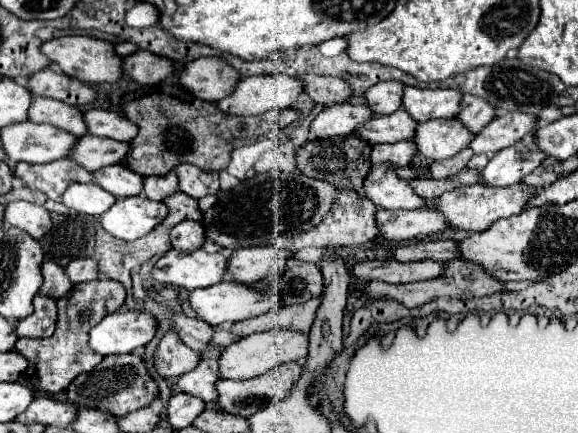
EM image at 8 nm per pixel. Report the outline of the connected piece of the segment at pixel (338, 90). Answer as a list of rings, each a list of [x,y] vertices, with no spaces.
[[[306,74],[300,76],[300,80],[304,82],[304,92],[318,104],[330,106],[330,104],[342,104],[350,98],[350,86],[340,80],[340,78],[332,78],[332,76],[316,76],[316,74]]]

